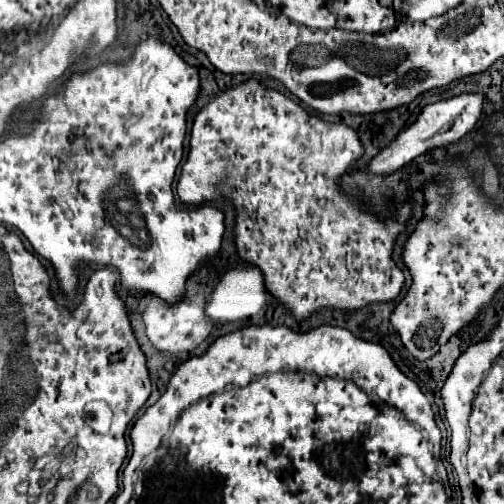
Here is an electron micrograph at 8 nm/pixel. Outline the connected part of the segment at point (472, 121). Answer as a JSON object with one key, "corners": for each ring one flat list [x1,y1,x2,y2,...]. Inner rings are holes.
{"corners":[[467,92,467,94,459,94,453,96,449,100,441,100,435,104,429,104,423,108,423,112,419,114,419,118,407,128,403,130,395,142,391,142,387,148,383,148,369,164,369,172,373,174,391,174,395,170,399,170,401,166,409,164,413,158,427,154,435,148,445,148,449,144,455,144,459,140,463,140,477,124,479,116,483,110,483,94,481,92]]}

